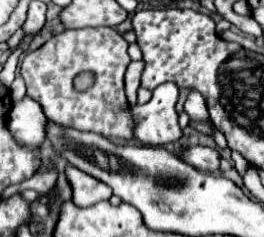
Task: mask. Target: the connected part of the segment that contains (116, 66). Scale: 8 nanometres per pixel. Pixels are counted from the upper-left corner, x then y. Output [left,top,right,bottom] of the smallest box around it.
[22,28,134,140]

